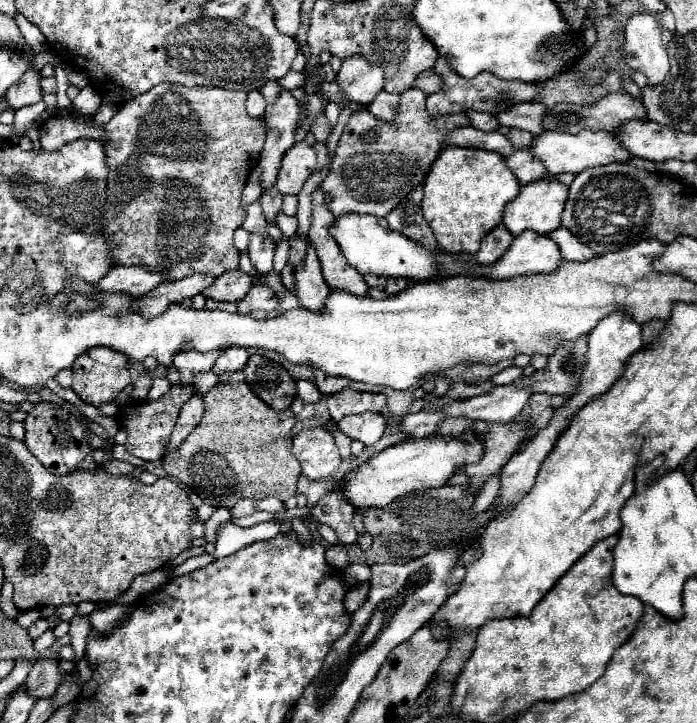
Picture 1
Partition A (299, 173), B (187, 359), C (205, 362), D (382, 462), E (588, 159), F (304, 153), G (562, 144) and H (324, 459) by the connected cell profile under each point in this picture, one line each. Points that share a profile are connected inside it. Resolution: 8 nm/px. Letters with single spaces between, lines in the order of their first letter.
A F
B C
D
E G
H

